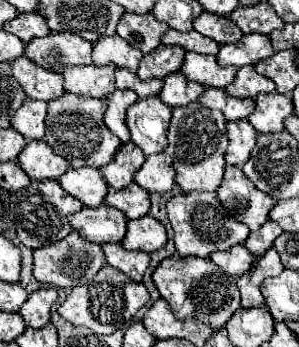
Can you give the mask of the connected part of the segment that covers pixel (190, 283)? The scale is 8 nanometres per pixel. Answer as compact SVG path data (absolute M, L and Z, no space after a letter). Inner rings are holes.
M168 257L156 267L152 281L178 319L194 317L208 323L214 331L224 329L232 313L242 307L236 281L228 277L220 267L216 267L208 257Z

